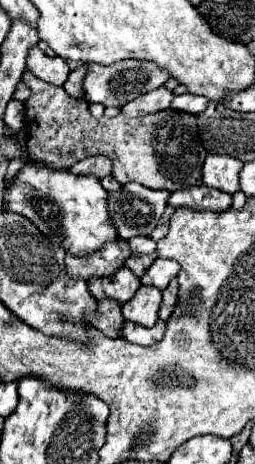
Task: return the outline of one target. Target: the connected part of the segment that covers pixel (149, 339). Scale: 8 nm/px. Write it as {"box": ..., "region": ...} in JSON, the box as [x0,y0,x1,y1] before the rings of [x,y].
{"box":[122,319,166,345],"region":[[[160,319],[150,329],[126,321],[124,329],[122,329],[122,335],[124,335],[124,339],[128,339],[130,343],[136,343],[136,345],[154,345],[164,337],[164,329],[166,329],[166,323],[160,321]]]}

